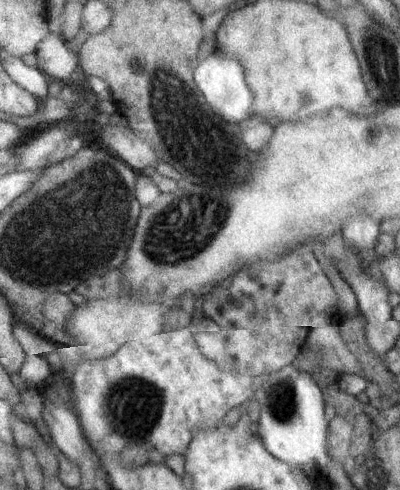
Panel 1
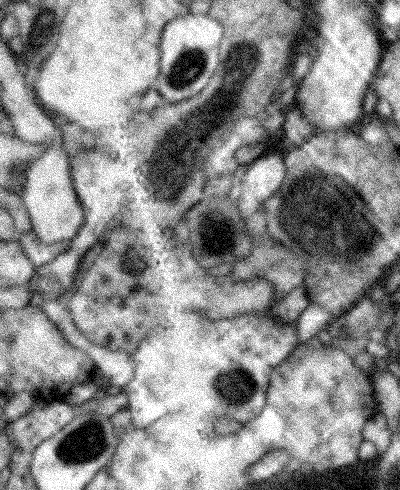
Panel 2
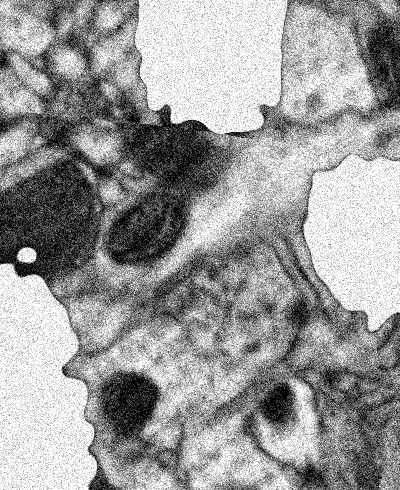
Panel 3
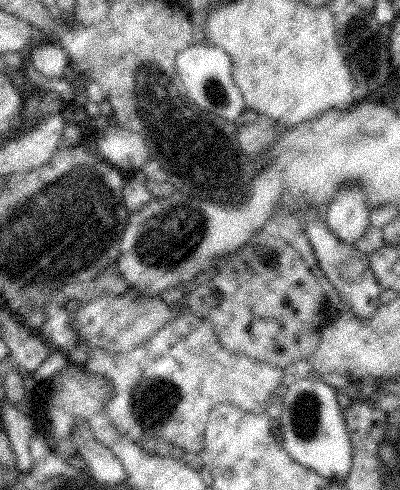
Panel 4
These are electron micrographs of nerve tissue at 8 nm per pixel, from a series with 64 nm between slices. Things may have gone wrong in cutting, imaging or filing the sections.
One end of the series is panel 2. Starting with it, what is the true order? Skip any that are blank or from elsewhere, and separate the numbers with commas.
2, 4, 3, 1

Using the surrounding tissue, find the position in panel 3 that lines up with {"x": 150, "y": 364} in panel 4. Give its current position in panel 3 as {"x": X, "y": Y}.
{"x": 127, "y": 361}

